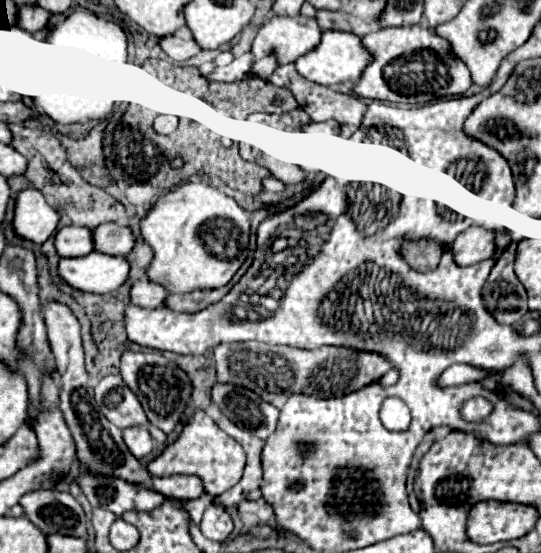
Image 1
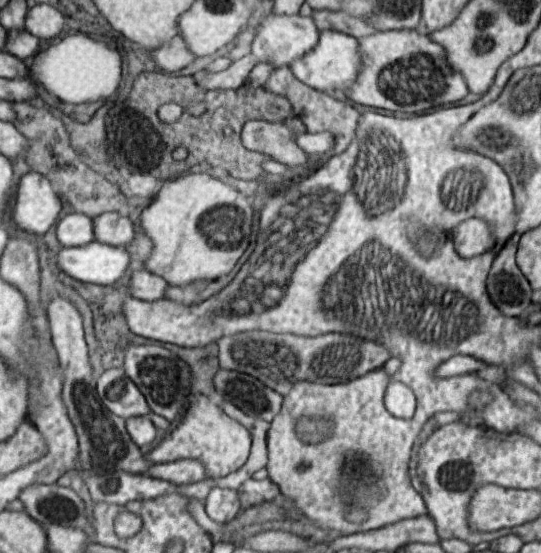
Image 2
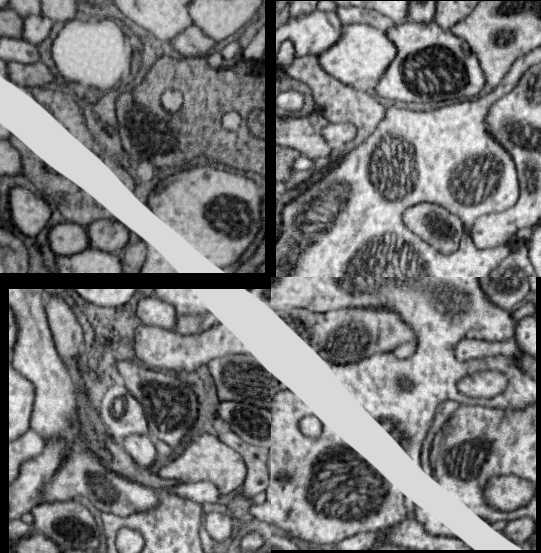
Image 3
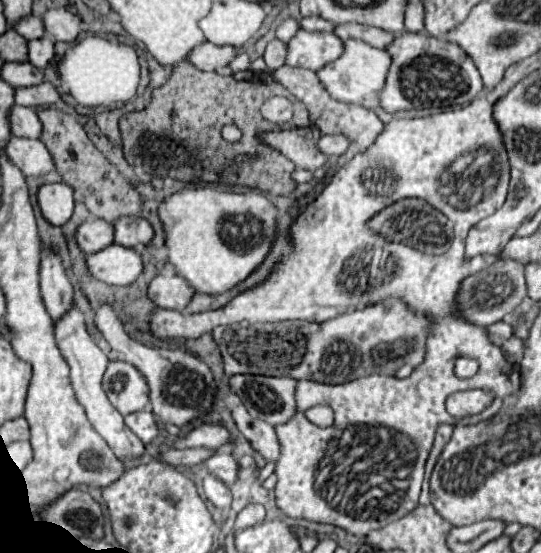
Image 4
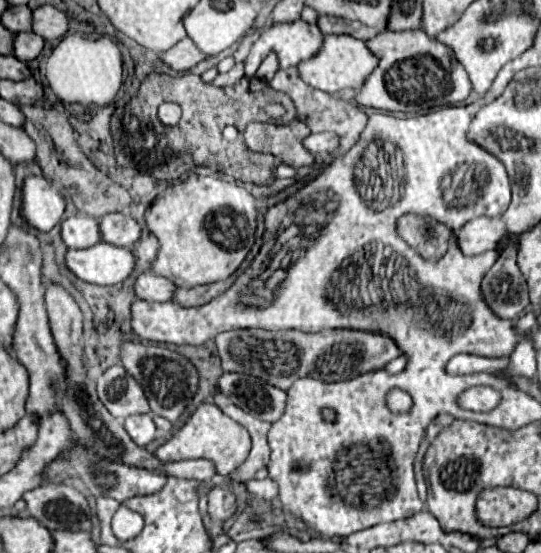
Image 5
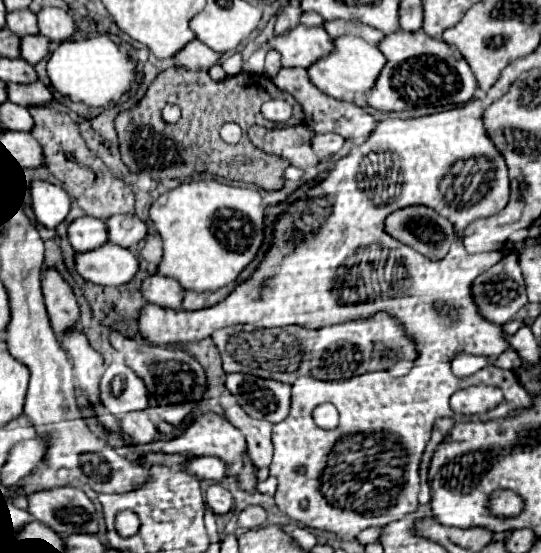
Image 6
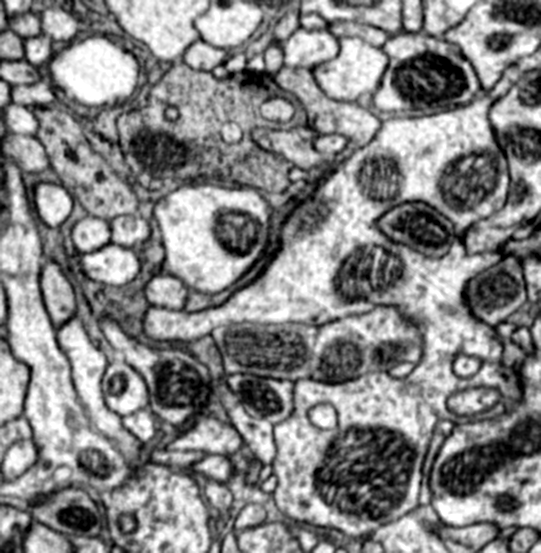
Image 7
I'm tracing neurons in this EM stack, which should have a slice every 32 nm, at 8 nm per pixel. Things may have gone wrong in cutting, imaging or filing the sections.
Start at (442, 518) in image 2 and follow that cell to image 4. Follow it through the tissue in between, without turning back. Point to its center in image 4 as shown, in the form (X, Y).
(512, 468)

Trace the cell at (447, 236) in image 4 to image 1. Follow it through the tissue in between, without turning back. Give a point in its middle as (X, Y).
(424, 255)

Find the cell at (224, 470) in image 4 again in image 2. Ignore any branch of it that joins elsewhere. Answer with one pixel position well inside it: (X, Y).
(180, 473)

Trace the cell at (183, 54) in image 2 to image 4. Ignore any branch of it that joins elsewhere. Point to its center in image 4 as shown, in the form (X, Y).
(207, 57)

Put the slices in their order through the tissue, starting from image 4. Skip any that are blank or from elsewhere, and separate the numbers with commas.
4, 7, 6, 3, 5, 1, 2

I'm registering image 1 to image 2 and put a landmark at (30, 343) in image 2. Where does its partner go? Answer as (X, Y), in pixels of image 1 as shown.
(28, 350)

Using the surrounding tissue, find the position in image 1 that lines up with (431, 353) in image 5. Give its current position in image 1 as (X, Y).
(428, 364)

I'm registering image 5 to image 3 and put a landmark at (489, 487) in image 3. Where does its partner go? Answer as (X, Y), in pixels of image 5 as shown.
(486, 500)

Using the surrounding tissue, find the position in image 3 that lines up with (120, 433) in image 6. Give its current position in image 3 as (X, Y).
(122, 452)

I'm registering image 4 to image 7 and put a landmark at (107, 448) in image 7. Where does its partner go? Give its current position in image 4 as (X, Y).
(107, 448)

